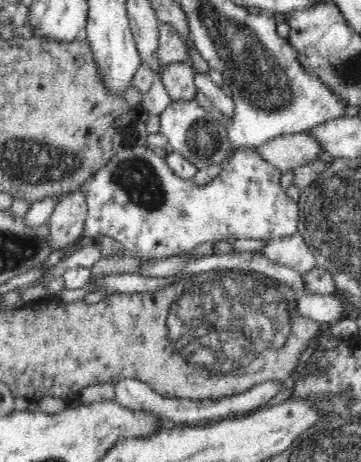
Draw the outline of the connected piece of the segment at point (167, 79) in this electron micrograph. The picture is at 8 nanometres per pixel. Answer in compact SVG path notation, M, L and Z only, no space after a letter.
M172 62L162 65L159 79L164 84L164 91L172 101L196 101L195 71L187 62Z

